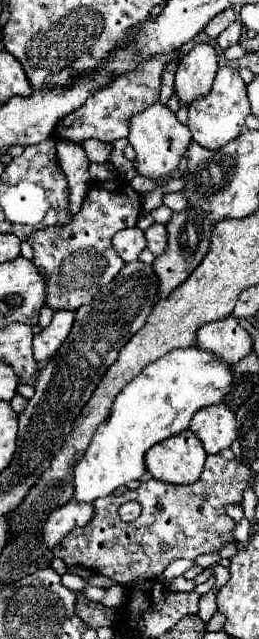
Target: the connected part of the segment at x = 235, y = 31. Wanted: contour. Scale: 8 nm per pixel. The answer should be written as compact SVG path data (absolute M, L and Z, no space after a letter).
M233 22L227 30L223 30L223 32L215 38L215 42L217 42L217 46L219 46L221 50L227 50L229 46L233 46L233 44L239 42L239 36L241 36L241 22Z

